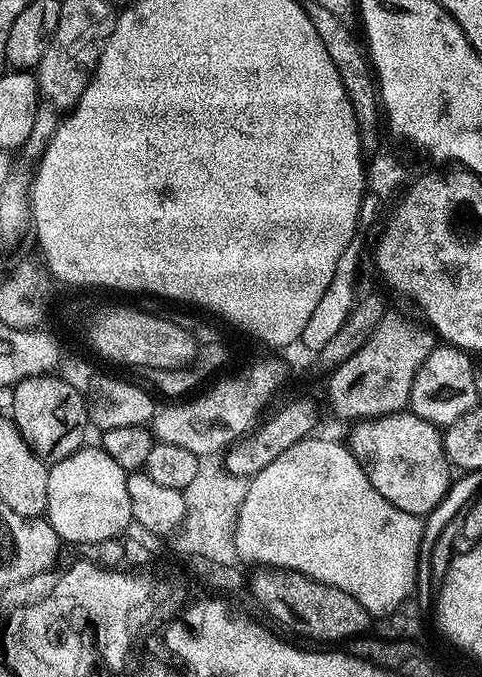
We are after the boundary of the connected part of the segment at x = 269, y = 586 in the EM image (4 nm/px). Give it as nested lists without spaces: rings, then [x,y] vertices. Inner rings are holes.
[[[269,568],[257,571],[257,576],[250,581],[251,599],[256,599],[278,623],[300,636],[309,636],[312,640],[341,640],[347,642],[353,636],[359,636],[369,631],[368,623],[370,617],[364,609],[350,594],[338,590],[334,586],[326,586],[309,576],[303,576],[300,572],[287,572],[285,568]]]

